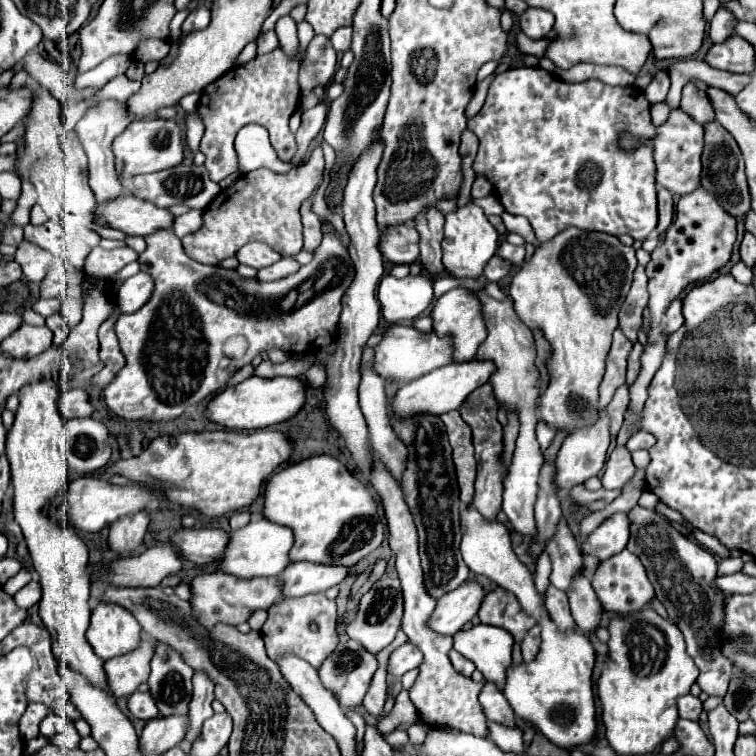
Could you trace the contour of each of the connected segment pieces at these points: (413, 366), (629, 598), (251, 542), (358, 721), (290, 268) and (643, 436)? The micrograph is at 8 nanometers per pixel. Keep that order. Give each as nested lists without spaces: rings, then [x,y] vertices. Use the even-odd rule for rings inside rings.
[[[391,324],[385,332],[379,344],[373,348],[373,370],[381,374],[385,382],[395,382],[395,384],[405,384],[411,382],[423,374],[429,374],[435,368],[441,368],[451,362],[451,344],[449,338],[437,338],[435,332],[421,334],[413,330],[411,326],[399,326]]]
[[[623,550],[623,552],[619,552],[619,554],[603,560],[603,562],[599,564],[597,572],[593,574],[591,584],[593,584],[593,590],[595,590],[601,606],[603,606],[607,612],[621,614],[621,616],[625,616],[625,614],[629,614],[629,612],[633,612],[633,610],[635,610],[635,612],[641,610],[641,608],[647,606],[649,600],[655,596],[653,586],[651,586],[651,582],[649,582],[647,574],[645,574],[645,568],[643,568],[641,560],[639,560],[635,554],[631,554],[629,550]]]
[[[269,520],[249,522],[245,528],[231,532],[225,554],[217,562],[217,570],[223,574],[233,574],[235,578],[255,578],[255,576],[279,576],[289,564],[289,550],[293,546],[293,532],[285,526],[277,526]]]
[[[347,712],[347,716],[349,716],[349,720],[351,720],[356,728],[356,741],[362,741],[366,729],[366,723],[364,719],[357,714],[357,712]]]
[[[281,258],[279,262],[275,262],[275,264],[259,270],[257,280],[261,280],[261,282],[273,282],[273,280],[287,278],[289,274],[295,274],[297,270],[299,270],[299,264],[293,258]]]
[[[639,430],[639,432],[635,432],[635,434],[627,440],[627,450],[629,450],[629,452],[641,450],[641,448],[649,450],[653,444],[655,444],[655,436],[649,434],[649,432],[645,432],[645,430]]]

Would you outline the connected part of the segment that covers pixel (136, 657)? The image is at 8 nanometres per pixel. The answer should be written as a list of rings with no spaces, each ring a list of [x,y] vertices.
[[[141,636],[141,646],[137,650],[131,650],[129,654],[121,654],[117,658],[111,658],[105,662],[105,672],[107,672],[107,682],[111,692],[121,698],[121,696],[131,696],[139,684],[147,682],[149,678],[149,660],[153,656],[153,642],[149,636]]]

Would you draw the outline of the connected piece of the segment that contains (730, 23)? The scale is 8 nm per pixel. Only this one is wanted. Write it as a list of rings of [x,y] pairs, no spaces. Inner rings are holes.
[[[721,6],[713,16],[713,20],[709,22],[709,38],[713,42],[723,42],[731,34],[735,34],[735,26],[737,26],[737,20],[733,18],[733,14],[729,14],[729,10]]]

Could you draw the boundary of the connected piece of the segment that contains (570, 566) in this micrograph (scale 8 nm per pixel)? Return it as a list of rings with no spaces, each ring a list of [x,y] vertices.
[[[561,518],[557,522],[557,530],[553,534],[553,538],[549,538],[545,542],[545,552],[551,558],[551,584],[555,588],[567,590],[573,576],[583,570],[583,562],[581,562],[581,554],[579,554],[579,544],[575,540],[575,536],[571,534],[567,520]]]

